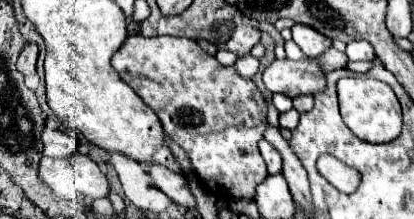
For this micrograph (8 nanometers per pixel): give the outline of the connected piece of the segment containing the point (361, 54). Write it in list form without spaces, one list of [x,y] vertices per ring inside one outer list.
[[[353,40],[353,42],[349,42],[345,54],[347,54],[349,60],[373,60],[375,58],[373,46],[369,42],[365,42],[365,40]]]

